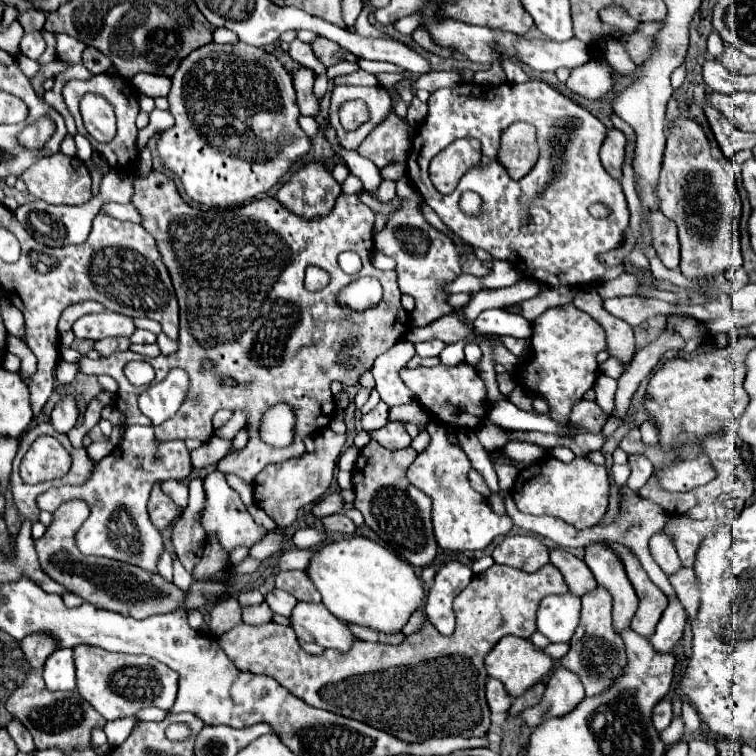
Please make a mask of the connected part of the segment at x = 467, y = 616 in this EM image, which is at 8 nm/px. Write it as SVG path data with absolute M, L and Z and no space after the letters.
M551 563L535 573L493 565L475 575L467 589L454 599L457 629L451 637L439 635L425 619L423 627L407 635L399 645L355 639L347 653L325 649L319 655L311 655L301 649L291 627L239 623L219 637L219 645L239 669L269 675L309 705L363 721L401 741L447 735L483 737L491 723L485 701L487 673L483 657L505 635L529 637L535 633L539 603L547 595L567 591L563 575Z

